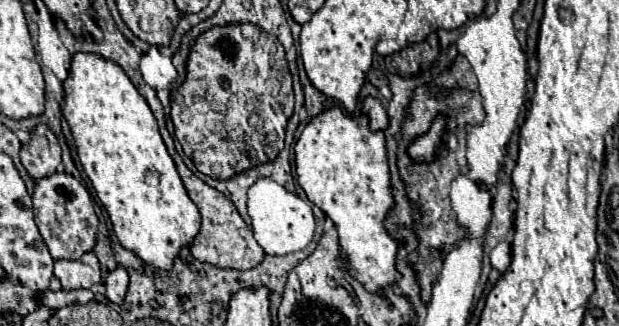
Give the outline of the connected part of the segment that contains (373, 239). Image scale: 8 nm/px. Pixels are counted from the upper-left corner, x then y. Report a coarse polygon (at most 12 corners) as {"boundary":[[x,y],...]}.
{"boundary":[[331,107],[295,145],[297,179],[351,275],[393,283],[383,131]]}

